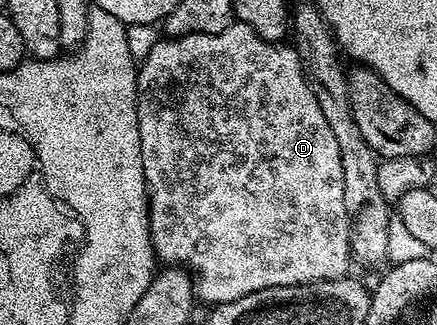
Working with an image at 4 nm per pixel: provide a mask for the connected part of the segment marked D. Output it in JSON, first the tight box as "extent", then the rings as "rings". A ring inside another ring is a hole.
{"extent":[137,22,351,306],"rings":[[[235,22],[227,30],[219,34],[187,34],[186,36],[174,36],[161,38],[158,44],[149,48],[145,61],[140,61],[137,70],[137,125],[139,126],[139,146],[143,154],[143,174],[145,175],[145,189],[149,192],[149,233],[153,243],[153,252],[158,261],[165,266],[180,266],[188,270],[195,281],[195,296],[198,301],[206,300],[209,306],[235,302],[247,294],[255,294],[259,290],[268,288],[286,288],[296,284],[314,284],[324,280],[340,280],[351,265],[351,249],[349,247],[349,215],[347,214],[347,202],[343,198],[343,158],[339,150],[339,142],[335,140],[335,134],[331,132],[331,126],[327,124],[327,118],[323,118],[323,110],[319,108],[319,102],[313,93],[313,87],[309,85],[309,77],[305,75],[301,59],[297,57],[297,49],[285,42],[264,40],[251,30],[251,26]]]}

